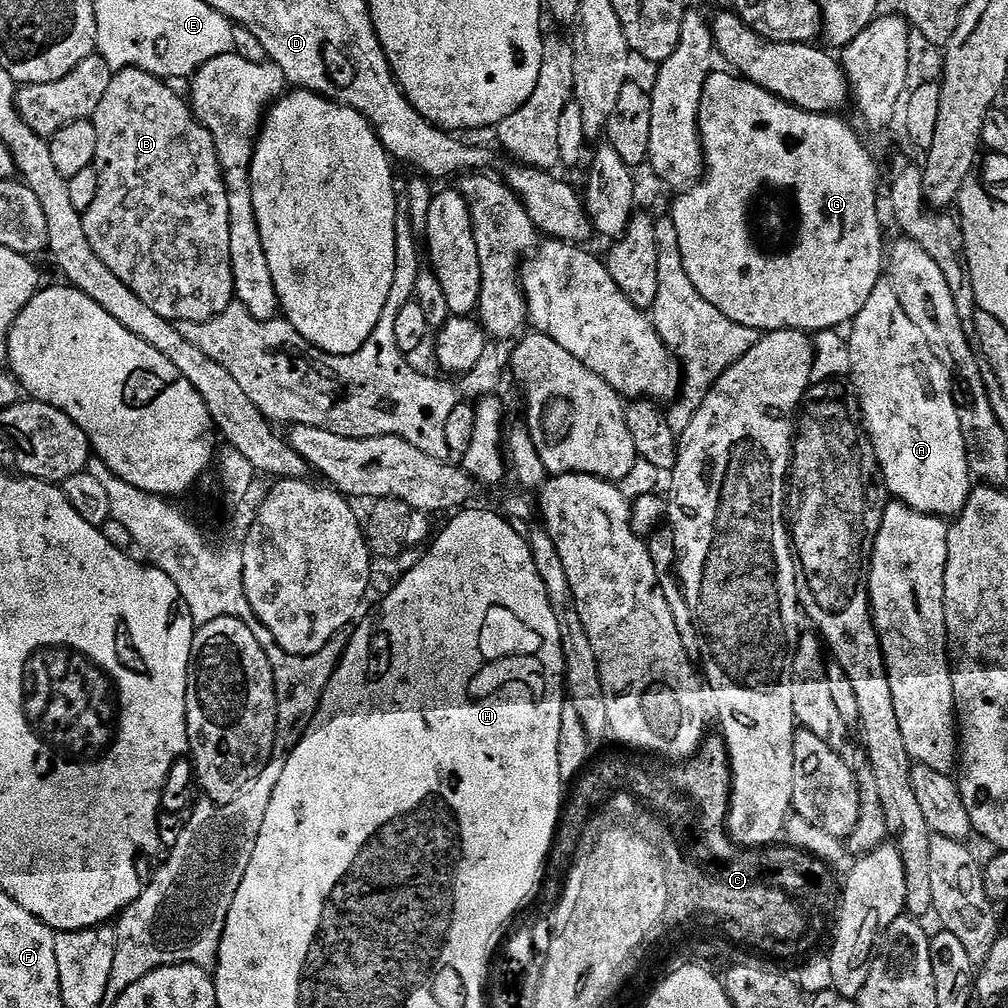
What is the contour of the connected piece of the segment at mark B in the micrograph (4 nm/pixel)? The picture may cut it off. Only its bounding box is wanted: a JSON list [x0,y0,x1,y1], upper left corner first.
[83,66,236,314]

